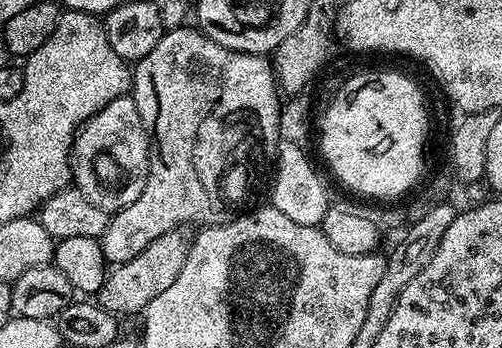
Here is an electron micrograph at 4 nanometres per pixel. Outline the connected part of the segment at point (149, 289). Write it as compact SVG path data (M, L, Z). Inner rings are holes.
M179 228L169 230L164 236L157 237L140 256L132 256L132 260L121 263L120 268L114 268L107 273L106 282L96 295L99 306L104 307L108 312L115 316L122 314L141 315L160 292L165 292L170 285L180 276L180 268L184 268L184 260L188 260L190 251L191 235L184 232L185 229Z

